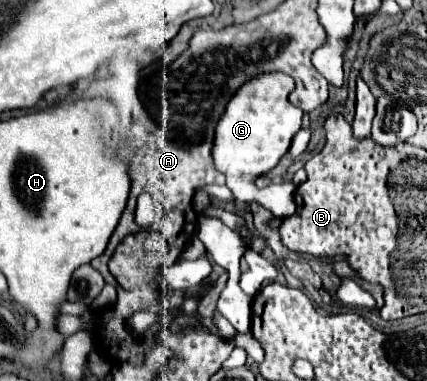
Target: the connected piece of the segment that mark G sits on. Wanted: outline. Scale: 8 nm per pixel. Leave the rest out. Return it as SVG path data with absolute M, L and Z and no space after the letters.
M264 73L248 79L226 105L220 121L214 129L212 159L214 167L226 177L226 185L232 189L238 201L250 203L256 195L254 181L276 167L290 147L294 133L302 125L304 111L288 101L294 89L294 79L286 73Z

